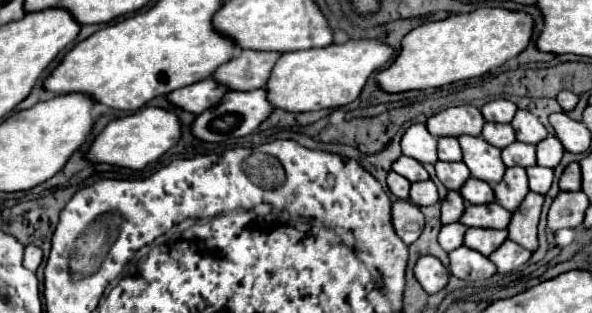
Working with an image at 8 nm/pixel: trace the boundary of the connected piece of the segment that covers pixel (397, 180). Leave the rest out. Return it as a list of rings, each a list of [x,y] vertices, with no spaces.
[[[390,171],[390,173],[388,173],[388,187],[390,187],[390,191],[392,191],[396,197],[400,197],[400,199],[408,199],[410,181],[408,181],[406,177],[402,177],[402,175]]]

